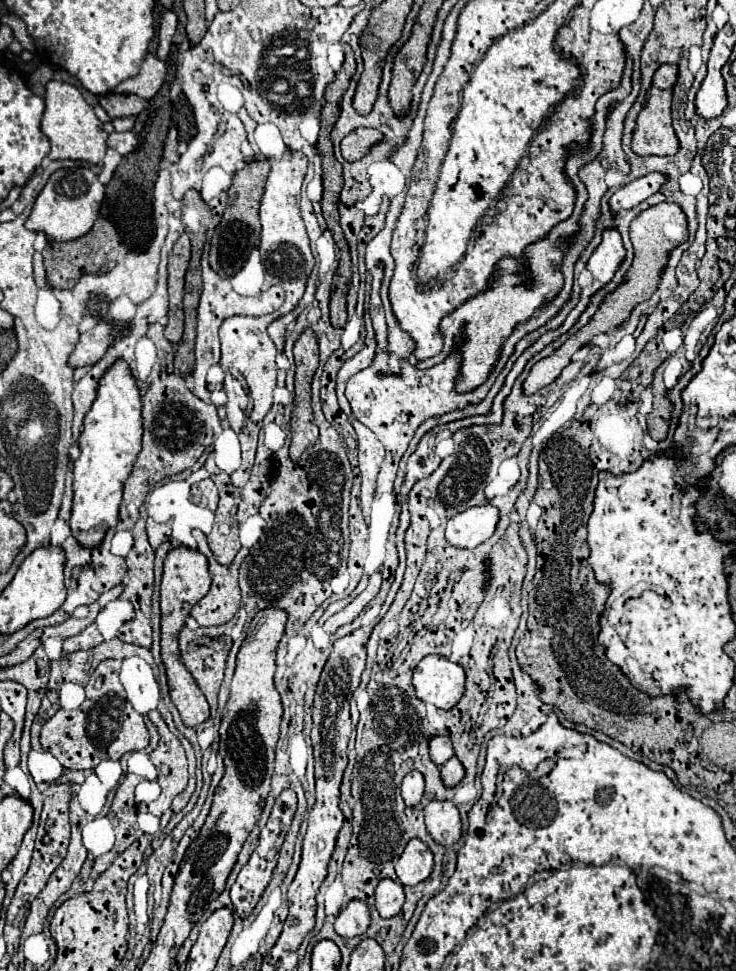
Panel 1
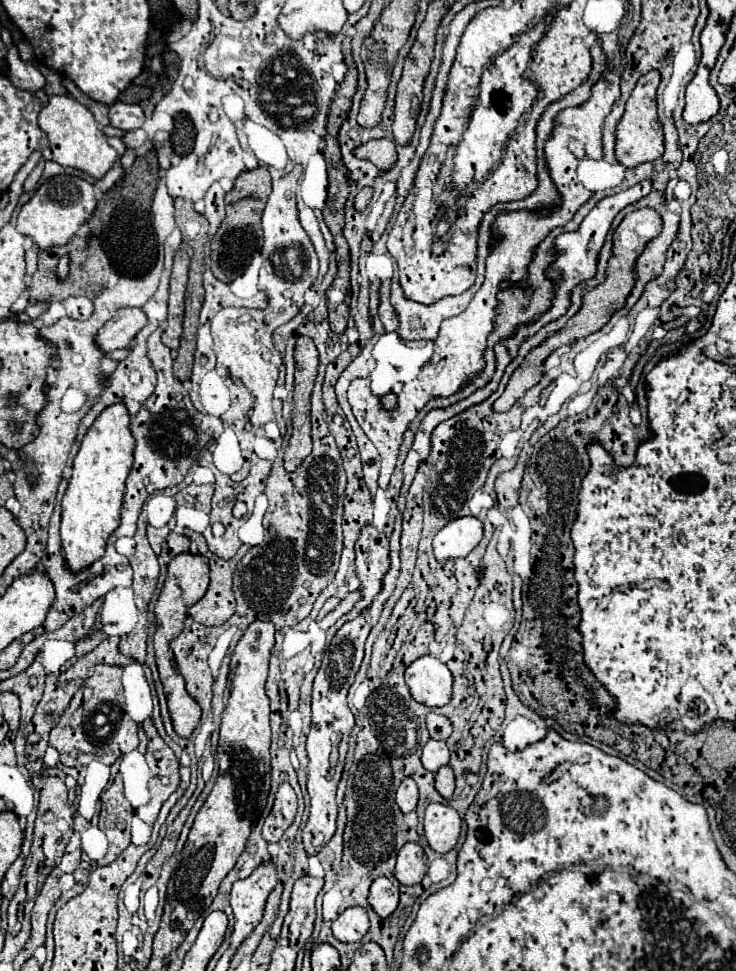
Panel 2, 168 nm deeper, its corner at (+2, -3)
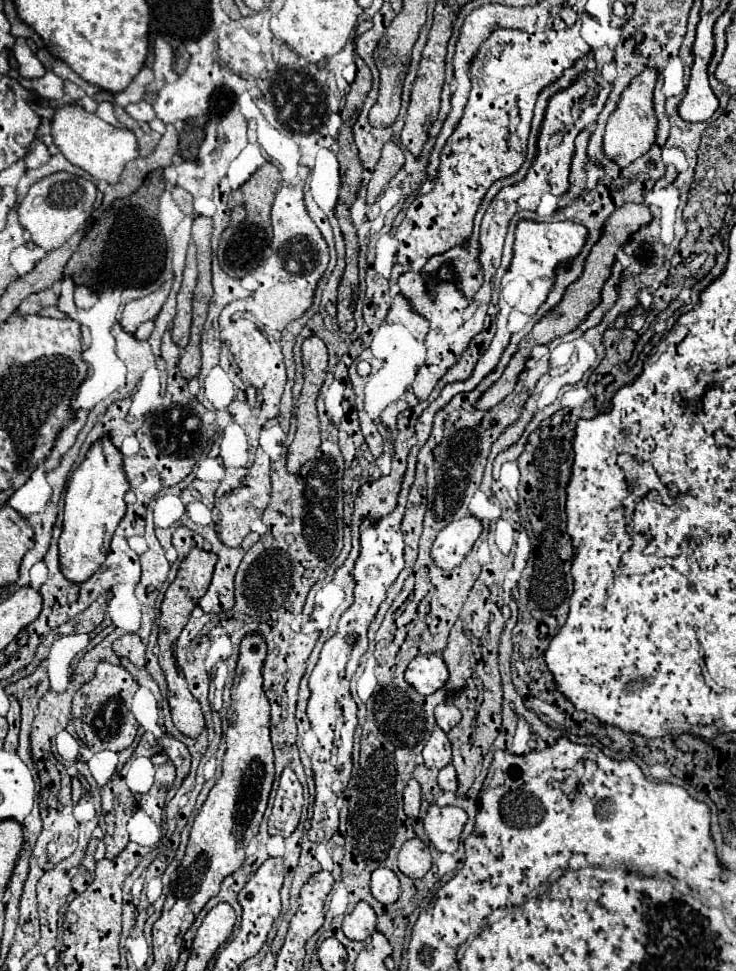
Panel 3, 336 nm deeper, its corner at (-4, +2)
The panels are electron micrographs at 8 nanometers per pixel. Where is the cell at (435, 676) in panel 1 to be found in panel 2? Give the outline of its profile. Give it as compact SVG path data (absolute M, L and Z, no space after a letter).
M433 655L415 659L405 669L405 683L413 699L427 707L443 707L451 701L451 671Z

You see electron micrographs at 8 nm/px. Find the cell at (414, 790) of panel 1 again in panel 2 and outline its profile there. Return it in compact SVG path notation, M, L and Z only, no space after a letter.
M403 779L399 789L397 789L397 805L401 809L401 813L411 813L417 807L417 785L413 779Z

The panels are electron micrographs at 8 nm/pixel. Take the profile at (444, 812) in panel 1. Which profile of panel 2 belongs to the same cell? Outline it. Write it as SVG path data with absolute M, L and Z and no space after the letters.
M429 803L425 809L425 837L429 847L441 855L449 853L461 833L459 813L443 803Z

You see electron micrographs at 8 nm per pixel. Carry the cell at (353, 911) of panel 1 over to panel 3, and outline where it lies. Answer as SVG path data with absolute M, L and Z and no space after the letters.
M359 902L343 920L343 934L351 940L365 940L375 932L375 912L367 902Z

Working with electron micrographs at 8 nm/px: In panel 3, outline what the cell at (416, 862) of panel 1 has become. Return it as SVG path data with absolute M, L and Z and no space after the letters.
M411 838L399 852L399 870L409 878L423 878L431 868L431 850L419 840Z

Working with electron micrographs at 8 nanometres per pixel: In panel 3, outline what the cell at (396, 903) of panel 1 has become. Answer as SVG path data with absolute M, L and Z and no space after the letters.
M377 868L371 874L371 892L373 896L381 902L381 904L393 904L399 900L401 896L401 888L399 888L399 878L395 876L395 872L387 870L387 868Z

